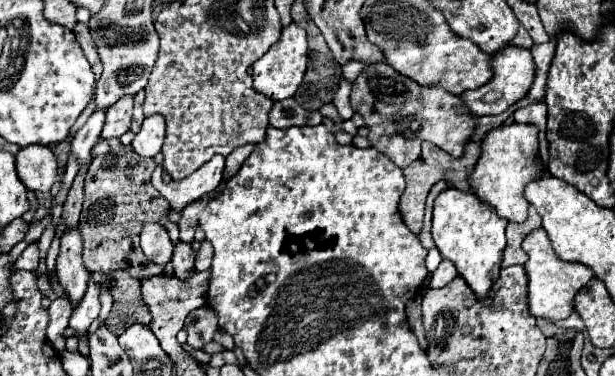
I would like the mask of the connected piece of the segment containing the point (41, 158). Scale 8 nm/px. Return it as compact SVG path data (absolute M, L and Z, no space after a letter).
M25 146L19 150L17 174L29 190L49 192L57 180L57 160L47 146Z

